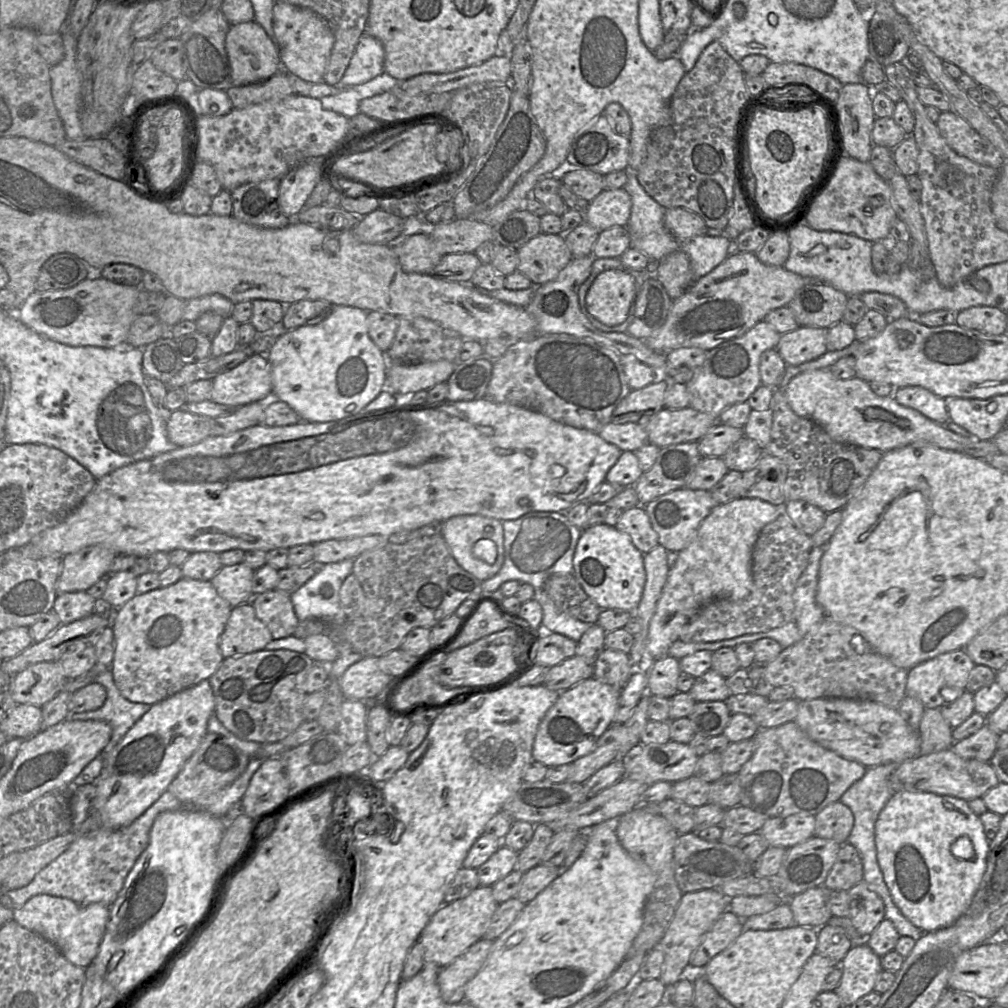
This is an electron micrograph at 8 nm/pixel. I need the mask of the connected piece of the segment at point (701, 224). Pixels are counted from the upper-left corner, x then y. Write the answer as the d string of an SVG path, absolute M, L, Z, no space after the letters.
M682 207L666 209L665 226L679 240L709 233L709 228L697 213Z

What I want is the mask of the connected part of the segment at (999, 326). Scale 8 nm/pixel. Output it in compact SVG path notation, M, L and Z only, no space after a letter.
M974 306L955 313L960 327L990 335L1001 335L1007 329L1007 312L991 306Z

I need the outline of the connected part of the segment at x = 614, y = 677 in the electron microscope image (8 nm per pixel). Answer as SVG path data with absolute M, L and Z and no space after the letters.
M605 648L594 662L593 677L616 688L623 688L634 670L627 653Z

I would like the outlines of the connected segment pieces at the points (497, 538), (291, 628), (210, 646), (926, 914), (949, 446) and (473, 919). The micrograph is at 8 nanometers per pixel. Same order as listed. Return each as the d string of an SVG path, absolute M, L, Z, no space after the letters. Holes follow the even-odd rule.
M458 515L443 523L442 536L457 563L481 581L492 578L504 562L504 532L500 520L481 515Z
M272 589L255 595L250 601L257 617L268 627L274 639L293 635L300 622L290 595L279 589Z
M182 577L167 587L137 593L115 610L111 621L114 658L110 670L120 693L131 702L152 706L203 680L209 680L224 660L219 649L219 639L231 610L231 605L218 595L210 581Z
M895 792L880 812L875 823L877 861L882 871L884 881L890 891L891 897L903 915L924 933L950 926L967 910L985 873L990 841L991 840L989 840L984 833L984 827L980 817L970 809L968 806L968 801L953 796L938 795L931 792ZM962 836L968 837L973 845L974 857L972 859L960 859L951 851L951 847L954 842Z
M828 368L795 376L785 387L785 395L792 411L809 418L835 441L886 453L915 442L926 442L945 450L963 451L973 437L964 437L931 421L920 412L900 405L892 395L876 395L869 383L859 377L847 380L836 378Z
M478 886L464 898L444 903L432 916L420 934L418 942L424 950L424 964L434 963L445 967L482 939L486 928L498 907L491 886Z

